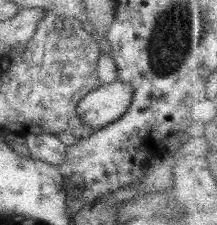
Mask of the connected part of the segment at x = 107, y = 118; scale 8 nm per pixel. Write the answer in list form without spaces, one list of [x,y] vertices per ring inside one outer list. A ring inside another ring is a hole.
[[[117,80],[88,92],[77,106],[77,115],[94,130],[112,124],[129,108],[133,87]]]

